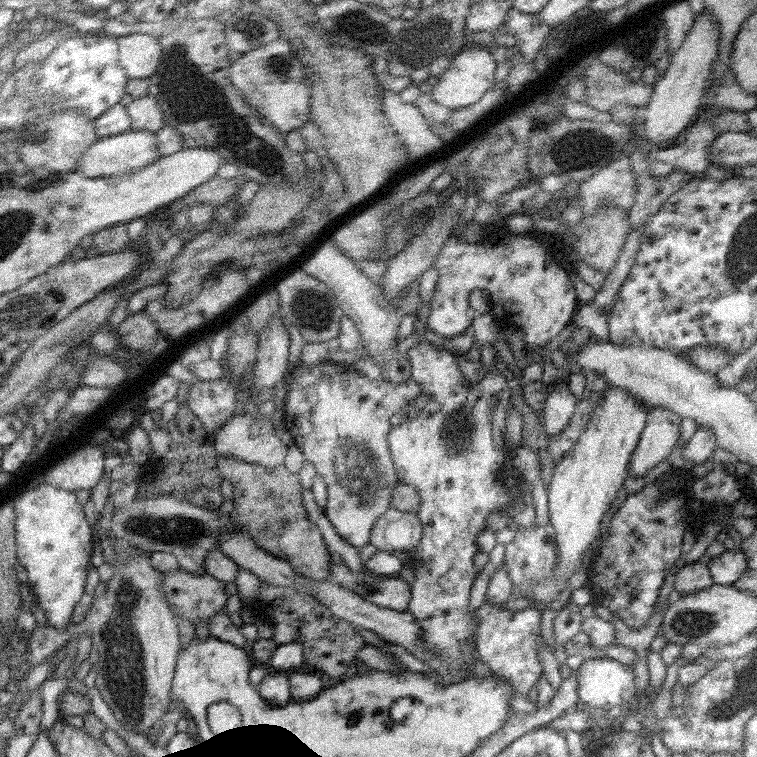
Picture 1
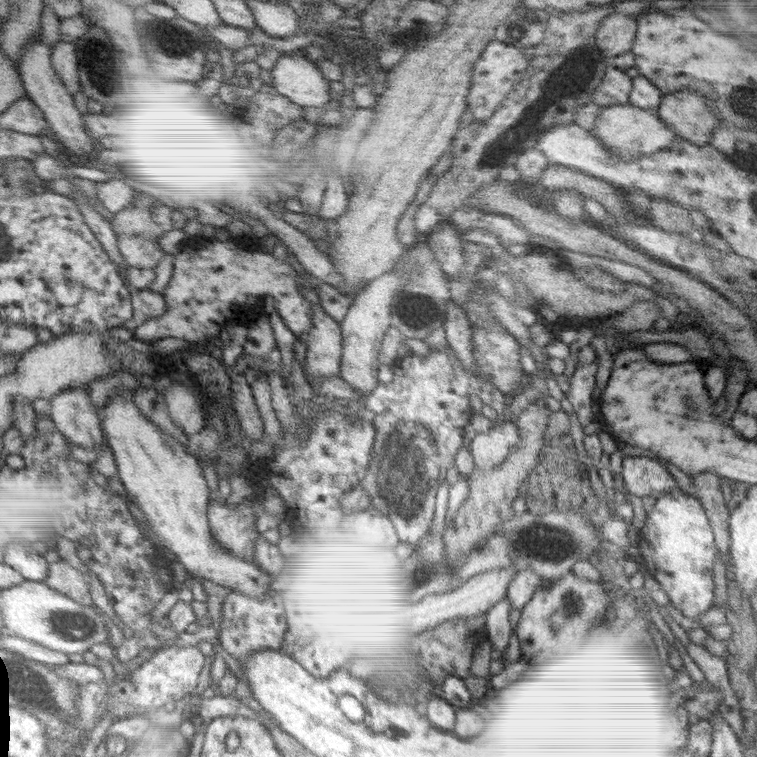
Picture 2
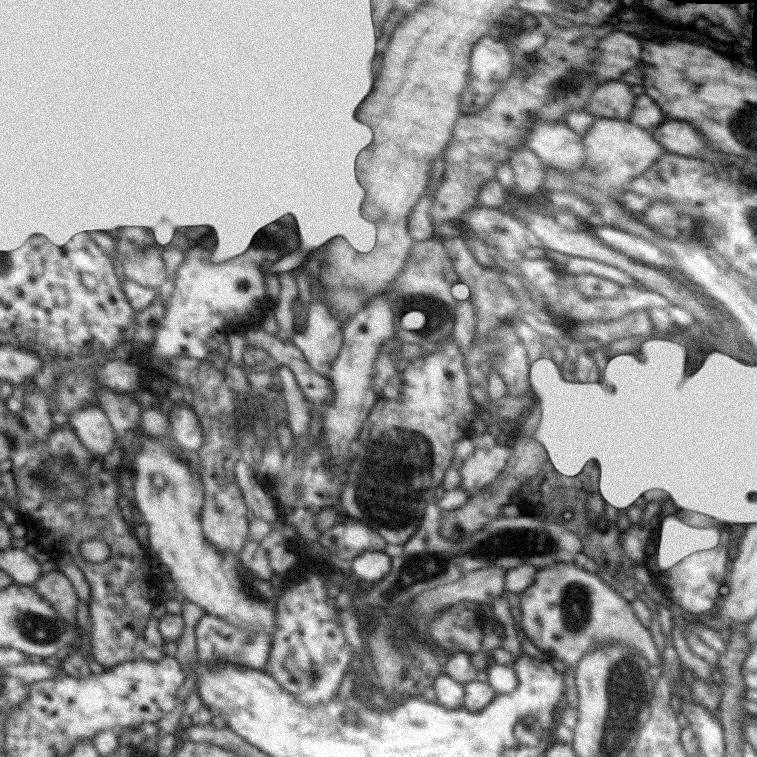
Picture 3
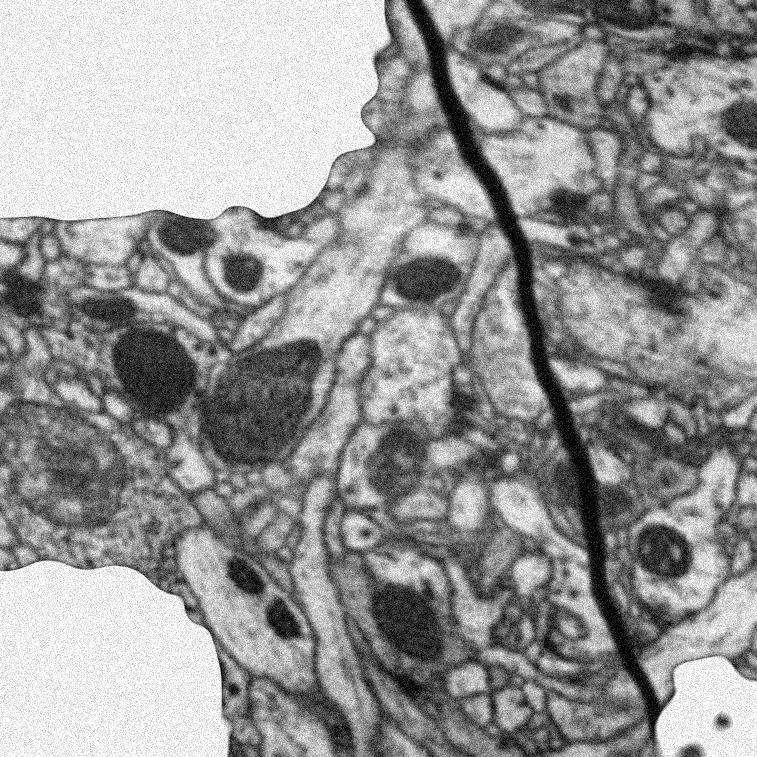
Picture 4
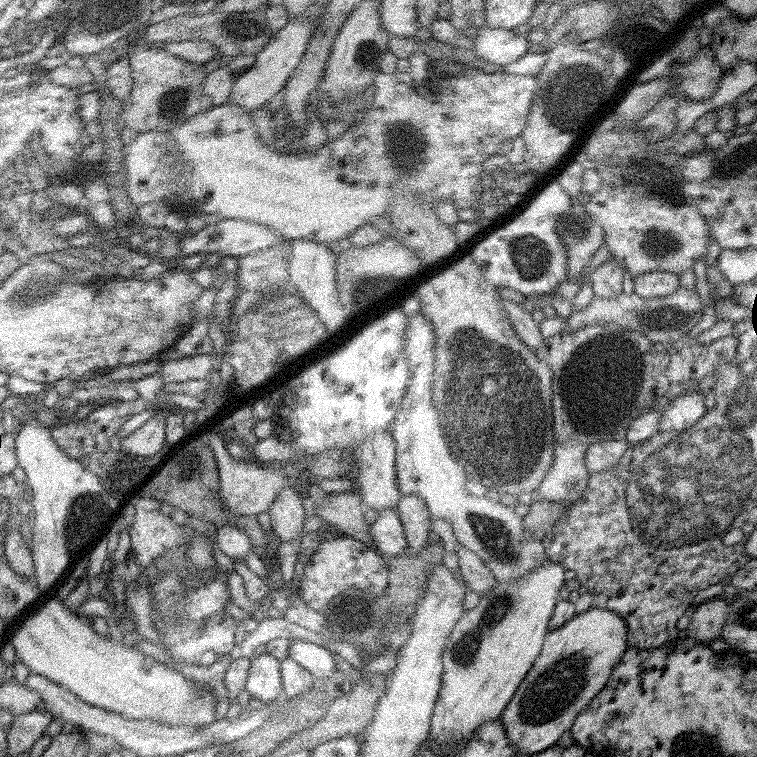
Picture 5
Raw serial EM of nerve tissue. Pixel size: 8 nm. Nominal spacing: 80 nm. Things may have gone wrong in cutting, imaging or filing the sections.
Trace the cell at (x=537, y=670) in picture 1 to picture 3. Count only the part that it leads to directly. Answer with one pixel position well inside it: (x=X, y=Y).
(x=218, y=642)

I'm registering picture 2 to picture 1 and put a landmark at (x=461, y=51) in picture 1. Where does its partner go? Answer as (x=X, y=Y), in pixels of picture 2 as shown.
(x=308, y=60)

